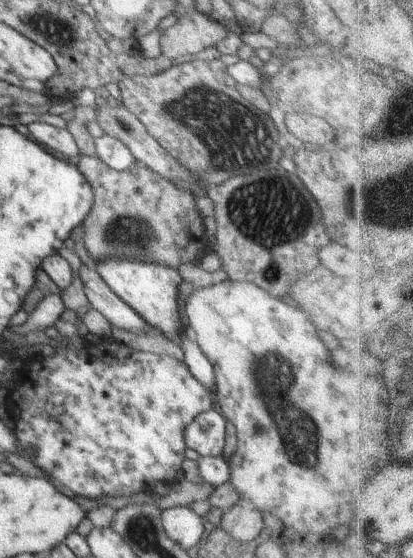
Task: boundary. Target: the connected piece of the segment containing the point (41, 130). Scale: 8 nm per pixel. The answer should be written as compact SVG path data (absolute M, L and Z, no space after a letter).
M36 121L27 125L30 137L54 153L62 153L65 158L80 154L74 136L66 129L61 129L46 122Z

